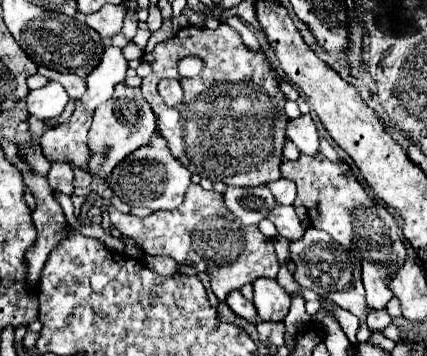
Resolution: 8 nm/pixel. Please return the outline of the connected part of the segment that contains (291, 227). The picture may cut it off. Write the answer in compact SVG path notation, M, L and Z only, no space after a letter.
M277 206L277 212L271 212L267 218L277 226L279 234L289 242L301 240L305 234L305 228L301 226L295 214L295 206Z

